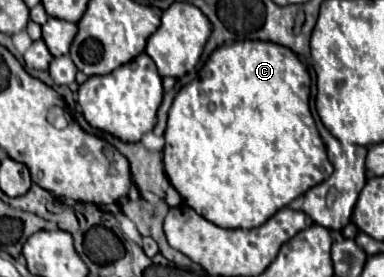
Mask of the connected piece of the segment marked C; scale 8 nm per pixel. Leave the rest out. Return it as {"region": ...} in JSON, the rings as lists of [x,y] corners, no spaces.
{"region":[[[236,41],[236,43],[230,43],[230,45],[218,47],[210,55],[206,65],[200,69],[198,79],[192,81],[186,89],[178,91],[178,95],[174,97],[172,107],[168,111],[168,123],[166,123],[166,133],[164,133],[166,145],[162,150],[162,159],[164,169],[166,169],[166,177],[174,185],[174,189],[180,193],[184,203],[190,209],[194,209],[198,215],[202,215],[204,219],[208,219],[210,223],[214,223],[218,227],[224,227],[224,229],[252,229],[252,227],[260,227],[262,223],[266,223],[276,211],[286,207],[298,195],[304,195],[308,189],[312,189],[314,185],[328,179],[332,175],[332,165],[326,157],[326,145],[324,145],[321,136],[318,135],[316,123],[314,123],[310,107],[308,107],[310,83],[312,83],[310,73],[306,71],[306,67],[298,59],[298,55],[294,51],[290,51],[288,47],[282,47],[282,45],[276,45],[276,43],[270,43],[270,41]]]}

